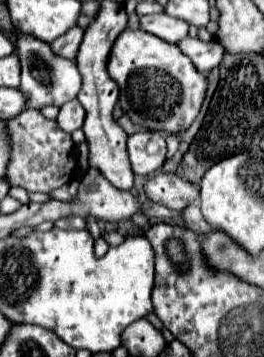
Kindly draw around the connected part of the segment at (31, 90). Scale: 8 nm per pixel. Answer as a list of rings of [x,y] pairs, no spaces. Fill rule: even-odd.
[[[19,33],[19,43],[17,43],[17,55],[21,61],[21,85],[19,89],[29,95],[29,107],[31,109],[41,109],[45,105],[61,105],[71,99],[81,89],[81,75],[77,71],[75,61],[67,61],[59,55],[51,53],[51,47],[31,35],[21,35]]]

